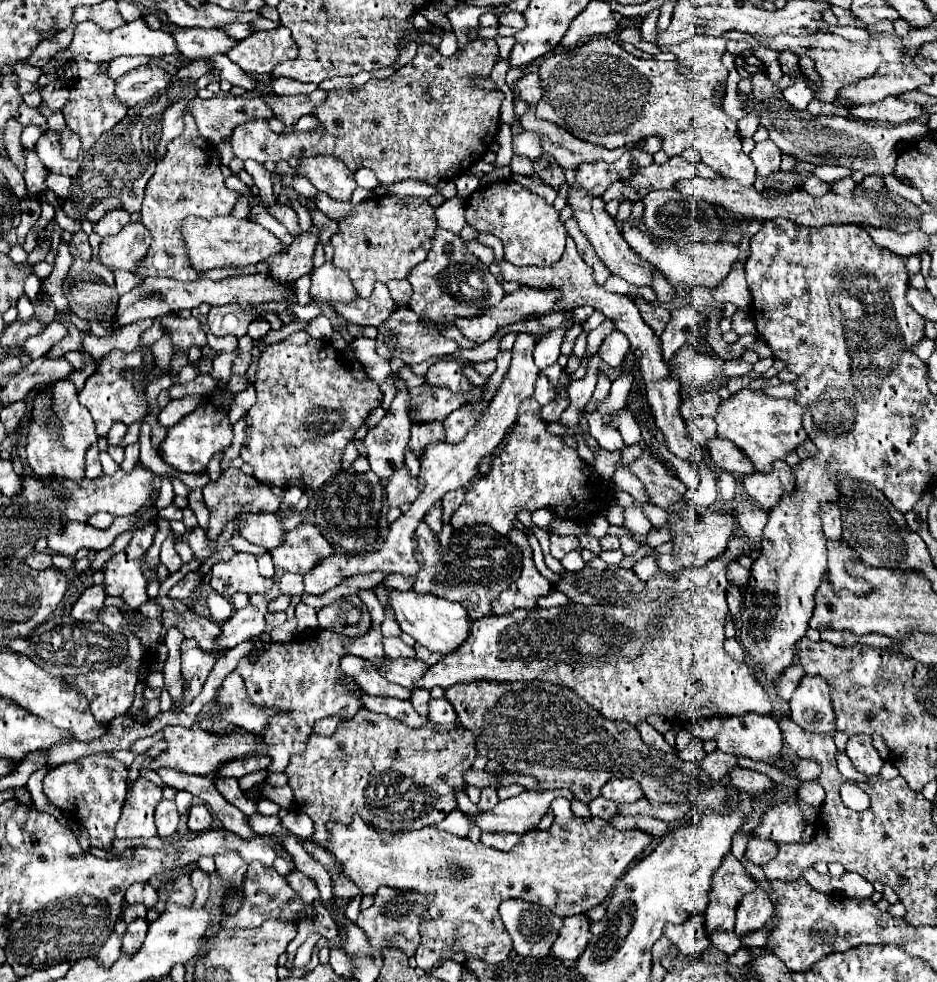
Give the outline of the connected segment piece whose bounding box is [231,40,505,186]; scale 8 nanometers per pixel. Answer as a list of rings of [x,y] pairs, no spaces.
[[[473,40],[467,44],[461,56],[449,56],[449,58],[443,58],[439,50],[433,46],[419,46],[415,58],[403,68],[399,68],[393,76],[371,78],[357,92],[343,92],[343,90],[329,92],[325,106],[313,112],[321,120],[323,128],[311,132],[275,134],[269,128],[267,120],[251,120],[235,128],[231,136],[233,152],[241,160],[253,158],[259,164],[265,164],[269,160],[271,162],[287,160],[289,156],[295,158],[335,156],[343,160],[351,170],[371,168],[381,184],[391,184],[411,178],[435,186],[441,180],[455,180],[457,176],[467,172],[475,160],[481,160],[481,156],[489,150],[489,146],[495,142],[497,136],[499,108],[505,94],[499,90],[489,92],[489,90],[481,90],[479,86],[473,86],[475,80],[487,78],[491,74],[497,54],[499,50],[495,40]]]

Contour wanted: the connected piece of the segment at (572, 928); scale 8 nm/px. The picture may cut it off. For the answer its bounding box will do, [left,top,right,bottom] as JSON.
[551,914,591,962]

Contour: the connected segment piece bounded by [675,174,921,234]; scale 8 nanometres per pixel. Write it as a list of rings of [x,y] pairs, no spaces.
[[[693,176],[693,178],[681,178],[675,182],[675,188],[691,198],[699,198],[699,200],[707,200],[713,202],[717,206],[723,206],[731,212],[737,212],[741,216],[747,218],[755,218],[755,220],[773,220],[773,218],[787,218],[787,220],[795,220],[797,224],[803,226],[821,226],[821,224],[873,224],[873,226],[881,226],[881,228],[891,228],[895,232],[901,234],[901,226],[911,226],[917,228],[919,226],[919,218],[921,218],[921,210],[919,206],[907,202],[907,200],[889,200],[887,188],[883,188],[883,178],[879,176],[865,176],[863,182],[859,182],[853,190],[851,198],[827,192],[819,198],[809,196],[805,190],[795,188],[789,194],[779,194],[779,196],[763,196],[759,194],[753,186],[741,186],[739,182],[733,180],[725,180],[725,178],[701,178],[701,176]]]

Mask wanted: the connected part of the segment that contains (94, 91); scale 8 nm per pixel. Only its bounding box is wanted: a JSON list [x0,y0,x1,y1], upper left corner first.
[63,58,127,156]

